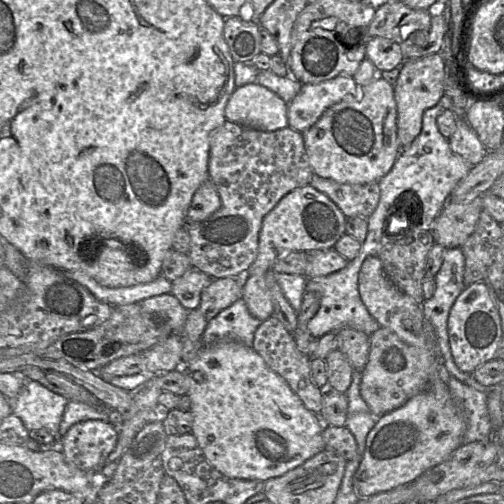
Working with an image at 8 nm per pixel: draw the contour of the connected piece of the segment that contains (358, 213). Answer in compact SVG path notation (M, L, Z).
M314 175L309 185L328 196L346 217L367 219L380 199L378 182L347 184Z

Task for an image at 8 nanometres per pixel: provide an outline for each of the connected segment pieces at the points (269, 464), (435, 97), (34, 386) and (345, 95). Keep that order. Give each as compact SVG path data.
M232 340L204 345L189 362L184 375L189 381L192 434L208 462L222 474L266 481L283 475L325 449L324 423L319 416L304 406L285 379L271 370L252 347Z
M440 53L418 59L404 60L394 86L397 106L397 135L401 147L406 148L420 134L425 110L437 105L444 96L444 59Z
M28 381L12 402L12 414L19 417L28 431L46 428L60 444L60 422L69 400L39 382Z
M342 75L318 84L303 84L299 93L287 105L289 127L303 133L334 104L360 101L361 87L353 77Z

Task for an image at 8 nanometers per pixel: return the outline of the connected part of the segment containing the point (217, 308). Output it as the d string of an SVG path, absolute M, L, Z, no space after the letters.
M247 271L241 272L238 276L213 279L211 284L202 291L197 309L208 322L235 301L242 299L242 288L247 278Z

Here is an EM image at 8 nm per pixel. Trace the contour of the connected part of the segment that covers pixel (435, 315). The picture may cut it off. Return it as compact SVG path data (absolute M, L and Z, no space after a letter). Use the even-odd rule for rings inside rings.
M460 248L446 249L443 252L443 263L434 277L435 280L435 292L433 296L422 302L422 311L424 319L433 327L437 343L440 350L441 360L444 368L447 372L457 378L462 383L472 387L473 389L489 393L494 388L500 388L500 386L484 386L477 382L472 373L461 371L455 364L449 346L448 333L447 333L447 322L449 312L457 299L457 297L465 289L464 284L464 269L465 269L465 258Z

